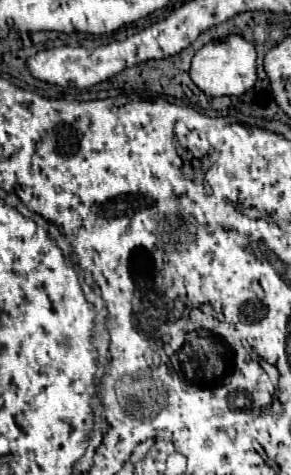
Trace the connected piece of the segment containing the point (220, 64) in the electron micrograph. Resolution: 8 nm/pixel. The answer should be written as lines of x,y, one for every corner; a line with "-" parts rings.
229,35
225,39
219,41
211,41
207,45
203,45
193,61
191,61
191,79
193,83
207,95
211,97
223,97
223,95
241,95
245,91
249,91
255,81
257,81
257,73
255,73
255,47
253,43
245,41
239,35

